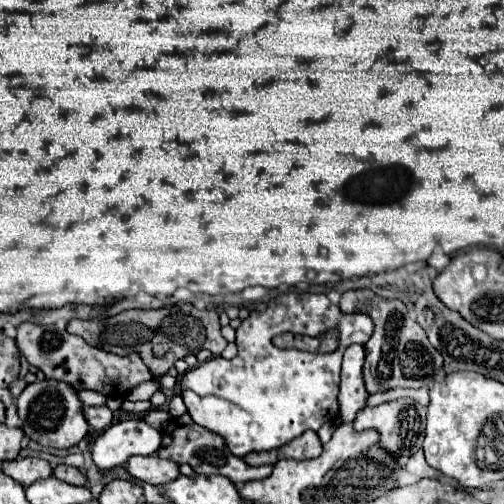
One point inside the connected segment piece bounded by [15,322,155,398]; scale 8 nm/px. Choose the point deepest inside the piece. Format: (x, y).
(60, 355)

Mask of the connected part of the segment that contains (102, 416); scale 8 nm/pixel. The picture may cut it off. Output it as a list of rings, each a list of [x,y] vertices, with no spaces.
[[[85,406],[83,414],[85,414],[85,420],[89,422],[89,426],[95,430],[105,430],[113,420],[113,414],[107,406]]]

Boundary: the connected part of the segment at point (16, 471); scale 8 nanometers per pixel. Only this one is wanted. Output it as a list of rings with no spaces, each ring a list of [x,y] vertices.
[[[15,458],[15,460],[3,462],[1,470],[21,486],[29,486],[37,480],[53,476],[51,464],[43,458]]]

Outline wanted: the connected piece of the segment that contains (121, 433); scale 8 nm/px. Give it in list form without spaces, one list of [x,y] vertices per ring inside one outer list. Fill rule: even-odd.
[[[123,420],[109,426],[93,444],[93,462],[103,468],[125,464],[135,454],[155,454],[161,446],[161,432],[147,426],[143,420]]]

